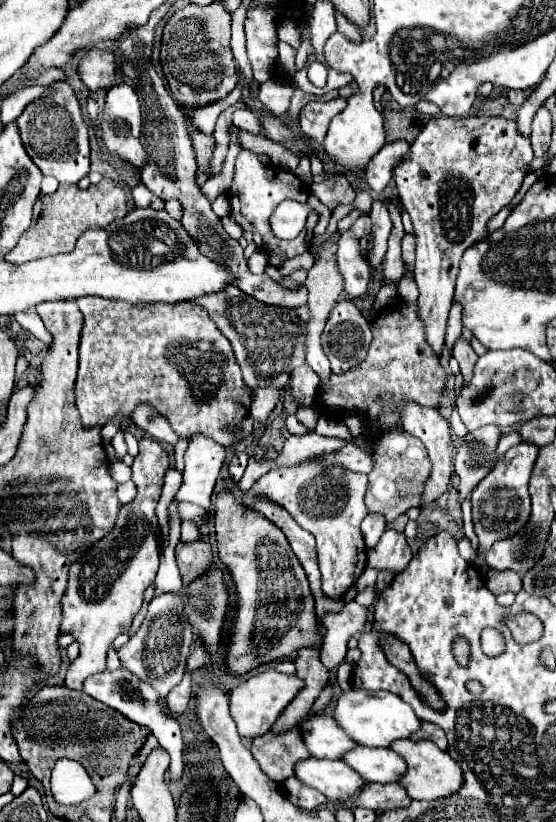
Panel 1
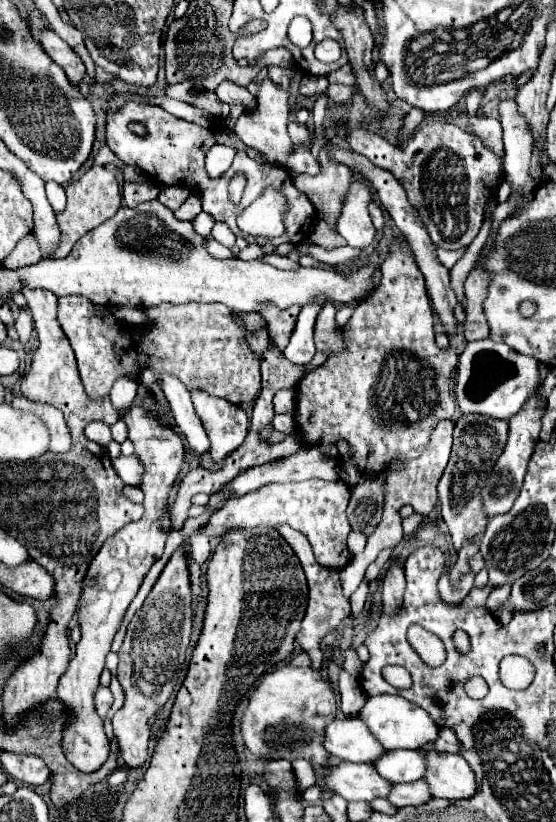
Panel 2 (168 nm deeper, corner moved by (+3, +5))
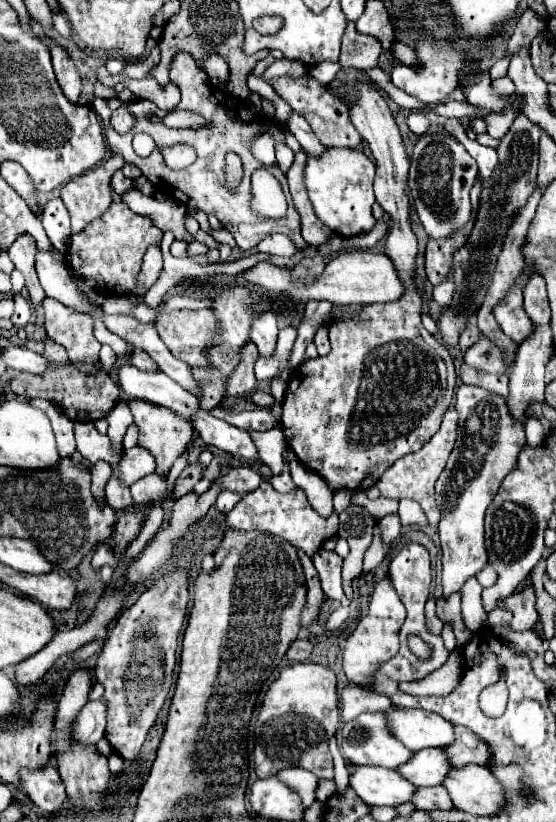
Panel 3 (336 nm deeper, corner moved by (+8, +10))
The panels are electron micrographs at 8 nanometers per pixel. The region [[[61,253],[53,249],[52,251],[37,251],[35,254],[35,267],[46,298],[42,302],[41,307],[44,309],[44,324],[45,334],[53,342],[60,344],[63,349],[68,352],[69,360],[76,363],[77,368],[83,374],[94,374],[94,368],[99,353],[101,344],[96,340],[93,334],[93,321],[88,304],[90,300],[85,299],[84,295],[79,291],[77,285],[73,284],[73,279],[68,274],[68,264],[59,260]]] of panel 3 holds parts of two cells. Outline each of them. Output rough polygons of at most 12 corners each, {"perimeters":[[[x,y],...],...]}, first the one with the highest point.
{"perimeters":[[[55,249],[38,250],[36,272],[44,293],[75,312],[88,304]],[[45,298],[47,338],[94,374],[101,344],[91,315]]]}

